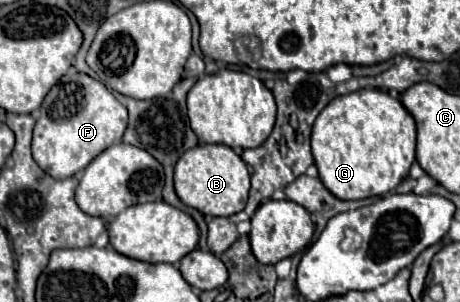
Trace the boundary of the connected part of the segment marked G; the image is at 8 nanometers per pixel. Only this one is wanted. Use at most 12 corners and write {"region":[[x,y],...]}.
{"region":[[385,91],[335,97],[311,151],[339,199],[393,191],[415,121]]}

